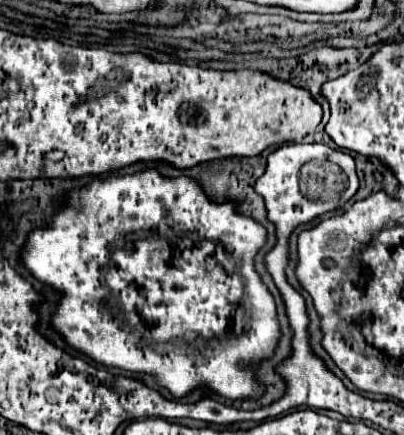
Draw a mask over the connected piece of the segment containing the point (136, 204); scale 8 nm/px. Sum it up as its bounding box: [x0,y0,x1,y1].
[22,169,280,399]

